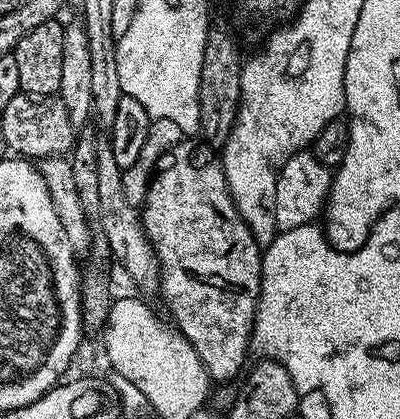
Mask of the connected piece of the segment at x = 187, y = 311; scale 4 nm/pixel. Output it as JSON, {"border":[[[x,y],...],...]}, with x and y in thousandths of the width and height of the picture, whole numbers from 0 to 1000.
{"border":[[[460,334],[408,375],[408,399],[380,422],[368,451],[353,518],[358,551],[383,582],[398,623],[395,699],[408,702],[438,757],[435,776],[490,835],[525,909],[543,916],[588,900],[598,881],[603,888],[608,859],[623,847],[638,737],[648,723],[658,609],[633,554],[623,554],[613,525],[603,525],[593,506],[588,475],[568,446],[555,384],[535,356],[508,348],[495,348],[488,334]]]}

